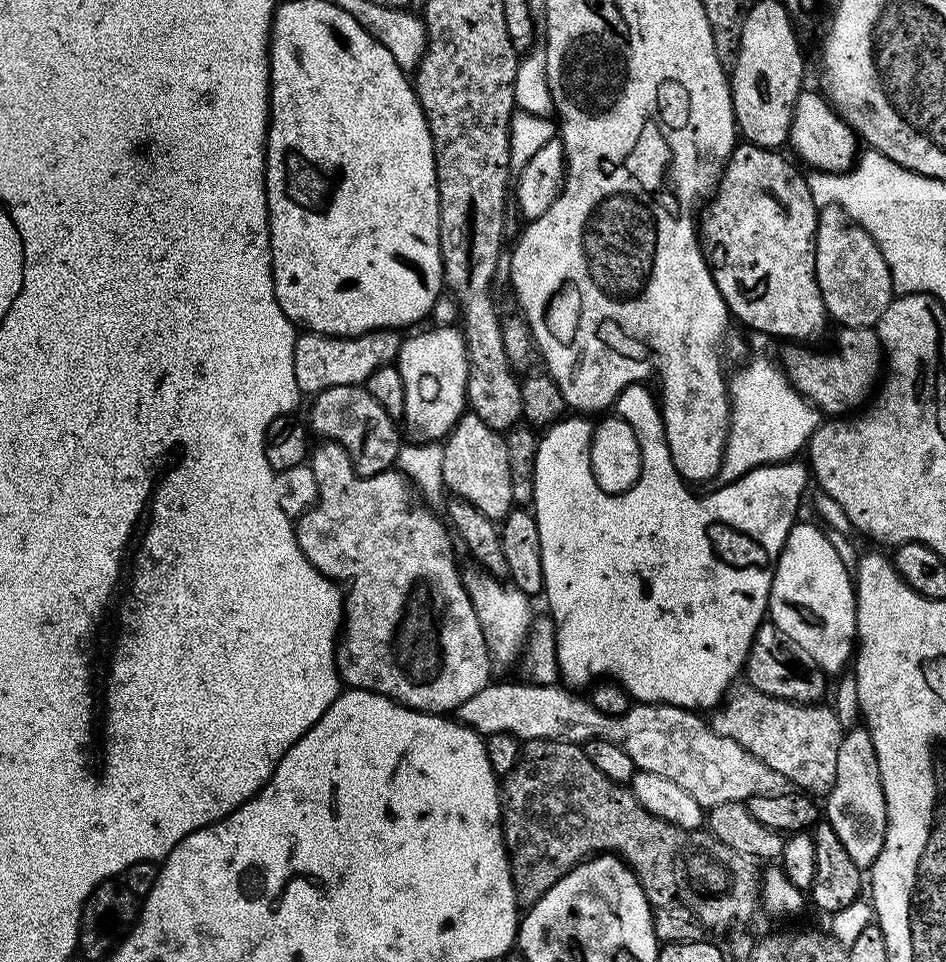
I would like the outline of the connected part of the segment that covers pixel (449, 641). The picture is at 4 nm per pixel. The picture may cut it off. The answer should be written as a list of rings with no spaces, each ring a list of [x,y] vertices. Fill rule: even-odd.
[[[315,454],[311,457],[310,467],[317,478],[317,489],[321,498],[315,508],[309,509],[297,519],[294,531],[299,548],[303,550],[304,556],[312,565],[331,579],[340,582],[348,580],[353,584],[352,593],[349,591],[346,596],[346,615],[342,621],[342,647],[338,652],[338,671],[341,681],[349,689],[361,688],[367,692],[377,692],[380,696],[389,696],[396,703],[404,705],[405,708],[412,708],[416,712],[455,713],[456,708],[462,706],[462,702],[466,702],[466,698],[478,694],[478,690],[482,690],[490,683],[493,679],[494,661],[489,655],[483,632],[472,632],[472,624],[468,624],[468,620],[472,620],[473,612],[468,612],[468,616],[464,616],[464,608],[473,608],[473,604],[466,590],[463,575],[461,572],[459,574],[453,560],[444,553],[448,548],[448,536],[444,533],[445,521],[443,519],[440,521],[430,509],[423,508],[428,506],[421,503],[410,484],[408,489],[407,482],[398,473],[392,472],[393,470],[380,470],[368,474],[372,476],[362,478],[352,476],[349,464],[336,454],[314,456]],[[356,501],[360,501],[364,508],[358,511],[352,509],[352,502]],[[336,533],[338,534],[336,542],[340,546],[331,546]]]

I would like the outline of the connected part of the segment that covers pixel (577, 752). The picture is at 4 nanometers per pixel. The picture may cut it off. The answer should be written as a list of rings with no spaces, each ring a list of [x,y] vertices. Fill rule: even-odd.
[[[529,740],[521,747],[520,761],[502,784],[502,823],[504,825],[504,845],[508,851],[508,861],[512,867],[512,881],[516,887],[516,902],[524,910],[533,908],[546,894],[546,890],[550,890],[550,886],[557,884],[564,875],[578,867],[583,860],[597,854],[615,854],[627,860],[628,865],[632,867],[632,872],[638,878],[649,904],[656,908],[670,906],[671,904],[686,906],[694,910],[704,923],[705,929],[711,931],[713,928],[716,932],[725,931],[724,933],[727,933],[737,926],[748,926],[748,923],[756,916],[756,908],[758,912],[762,904],[760,898],[761,861],[753,860],[746,854],[738,854],[734,850],[730,850],[730,846],[722,846],[722,842],[715,840],[711,832],[707,830],[680,828],[677,824],[672,824],[668,820],[650,814],[650,810],[646,810],[642,806],[642,802],[638,802],[638,798],[633,794],[631,787],[606,778],[606,774],[602,774],[602,770],[598,770],[598,766],[594,766],[594,762],[590,762],[590,758],[586,758],[584,749],[579,744],[567,744],[561,740]]]

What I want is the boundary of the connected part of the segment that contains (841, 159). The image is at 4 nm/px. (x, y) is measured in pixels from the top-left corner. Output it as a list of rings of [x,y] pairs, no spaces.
[[[801,91],[795,102],[795,110],[789,132],[789,147],[815,171],[840,173],[847,172],[855,165],[857,133],[851,125],[832,107],[831,103],[819,92]]]

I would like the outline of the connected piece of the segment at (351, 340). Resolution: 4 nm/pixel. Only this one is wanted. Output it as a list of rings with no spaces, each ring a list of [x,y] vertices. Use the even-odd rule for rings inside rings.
[[[396,330],[363,332],[360,336],[322,336],[305,331],[294,346],[294,374],[301,393],[315,394],[330,386],[367,385],[370,374],[389,367],[400,352],[402,336]]]

